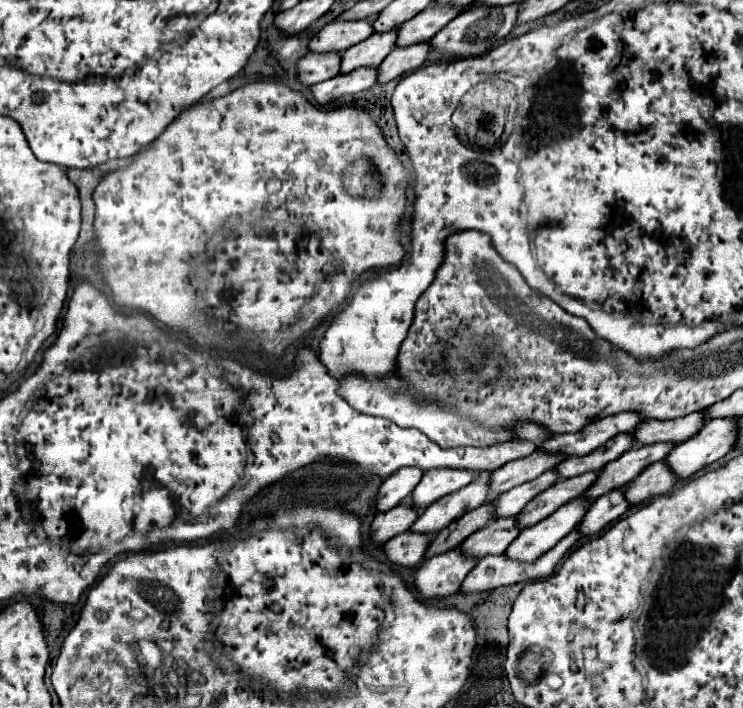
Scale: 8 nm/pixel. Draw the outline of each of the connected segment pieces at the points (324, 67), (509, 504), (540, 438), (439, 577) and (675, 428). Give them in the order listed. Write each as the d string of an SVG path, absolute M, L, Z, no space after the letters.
M306 54L298 60L298 82L312 86L338 74L340 54Z
M550 470L546 474L542 474L540 478L520 484L504 494L498 494L496 498L492 498L492 508L494 508L494 518L510 518L516 516L526 504L528 500L532 500L534 496L538 496L544 488L550 488L556 482L556 472Z
M524 422L524 426L520 426L520 430L516 430L516 434L520 434L520 438L532 440L534 444L544 442L544 430L540 430L540 426L532 426L532 422Z
M452 550L452 552L446 552L446 554L438 554L438 556L432 556L428 558L420 570L416 572L414 576L414 588L426 598L446 598L450 594L454 594L458 588L460 588L460 582L466 578L466 574L474 568L476 560L474 558L466 558L460 550Z
M690 414L684 418L676 418L676 422L640 422L632 432L634 442L638 446L656 444L656 442L684 442L690 434L696 434L704 426L704 414Z

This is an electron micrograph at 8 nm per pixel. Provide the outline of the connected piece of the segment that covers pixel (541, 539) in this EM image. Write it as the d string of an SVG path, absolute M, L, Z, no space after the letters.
M580 498L568 502L566 506L550 514L546 520L530 528L524 528L518 534L518 538L512 540L512 544L506 548L504 554L516 562L536 562L536 558L540 558L544 552L556 546L560 538L564 538L576 528L576 524L582 520L588 508L590 508L590 502L588 506L584 506Z

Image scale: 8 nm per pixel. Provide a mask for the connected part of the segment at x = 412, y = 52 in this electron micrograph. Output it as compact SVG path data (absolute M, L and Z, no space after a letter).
M428 42L420 44L420 46L408 46L404 50L392 50L384 62L376 68L378 72L378 84L386 84L390 80L396 80L408 72L414 72L416 68L420 68L426 58L428 58L430 46Z

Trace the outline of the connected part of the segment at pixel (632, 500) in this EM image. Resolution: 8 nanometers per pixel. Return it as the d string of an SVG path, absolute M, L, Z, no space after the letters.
M654 462L652 466L646 466L634 480L624 488L624 498L628 504L640 504L648 498L666 494L672 490L672 486L678 482L678 478L664 466L662 462Z

